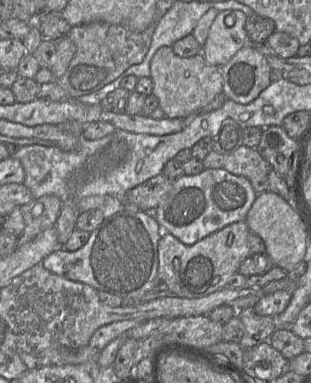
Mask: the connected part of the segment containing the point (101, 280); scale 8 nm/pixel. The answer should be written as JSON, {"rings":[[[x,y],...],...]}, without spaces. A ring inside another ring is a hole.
{"rings":[[[139,209],[124,210],[104,219],[90,232],[88,241],[76,251],[58,247],[41,264],[50,272],[85,283],[125,300],[139,300],[150,292],[158,278],[158,244],[163,228],[151,212]]]}

